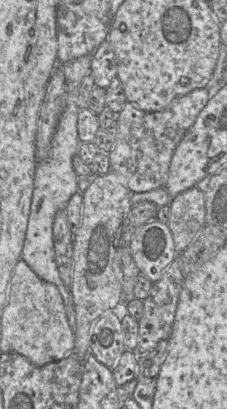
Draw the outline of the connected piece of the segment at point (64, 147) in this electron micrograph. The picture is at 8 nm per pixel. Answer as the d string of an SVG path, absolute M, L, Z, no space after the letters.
M85 55L73 61L57 64L63 70L67 88L66 106L59 118L55 133L52 138L50 155L36 163L34 175L34 189L32 193L30 213L23 239L20 259L46 283L55 285L63 299L66 315L70 328L75 333L76 316L70 289L60 278L55 260L53 242L54 218L60 209L66 209L67 203L73 194L79 191L78 175L73 168L72 159L78 154L81 141L78 136L77 119L80 109L77 106L78 90L82 79L90 73L92 55Z

